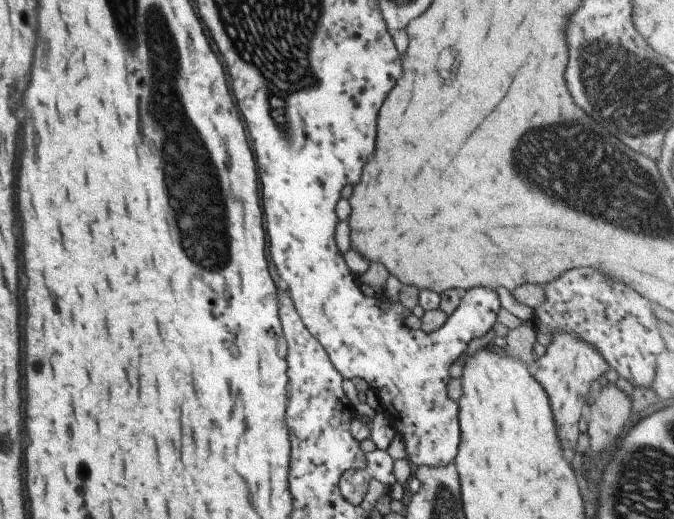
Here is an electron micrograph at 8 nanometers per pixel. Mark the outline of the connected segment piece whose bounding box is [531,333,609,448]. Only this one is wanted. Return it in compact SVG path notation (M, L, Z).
M569 333L553 335L552 342L546 347L543 356L536 358L533 366L533 380L543 388L553 422L555 422L555 436L561 444L561 448L575 448L577 442L577 422L579 422L579 412L589 396L589 387L594 387L596 381L602 382L602 376L609 369L608 364L599 356L598 351L592 349L587 343L580 341Z

